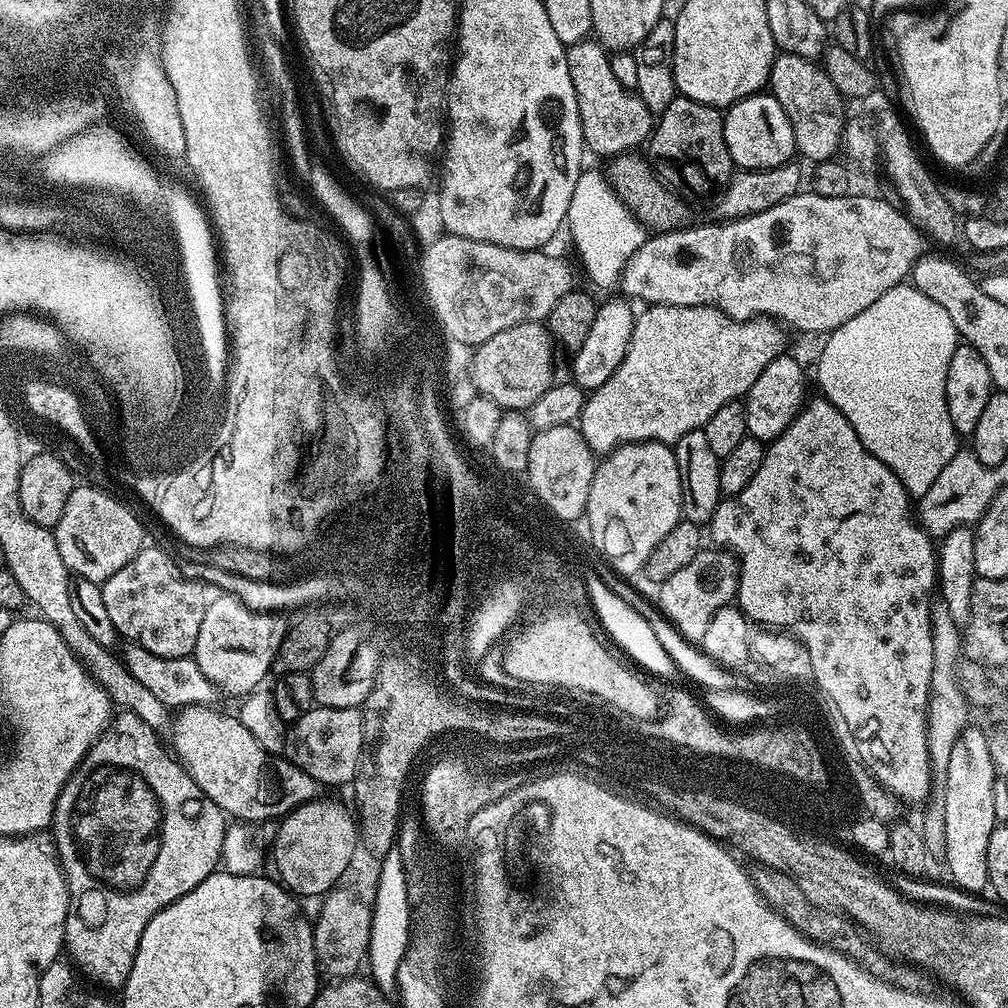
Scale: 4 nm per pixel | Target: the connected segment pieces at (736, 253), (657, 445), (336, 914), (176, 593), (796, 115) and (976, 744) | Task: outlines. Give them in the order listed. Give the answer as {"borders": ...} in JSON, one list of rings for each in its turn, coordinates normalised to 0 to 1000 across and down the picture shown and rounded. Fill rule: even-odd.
{"borders":[[[[798,188],[780,196],[780,200],[772,200],[772,204],[764,204],[764,208],[756,208],[731,218],[722,218],[717,220],[718,222],[694,222],[691,226],[680,224],[668,226],[665,230],[652,230],[644,233],[639,243],[623,258],[621,282],[623,278],[624,292],[622,291],[622,293],[624,295],[651,293],[654,301],[668,302],[669,304],[696,304],[699,302],[705,306],[717,306],[718,311],[725,317],[761,315],[773,319],[779,326],[787,325],[790,329],[814,329],[814,331],[826,329],[831,323],[843,319],[843,315],[855,312],[855,308],[859,308],[859,304],[867,304],[867,300],[871,300],[871,296],[875,296],[875,292],[879,292],[879,288],[883,288],[889,282],[898,281],[899,275],[904,271],[905,261],[908,260],[910,254],[918,249],[918,235],[914,233],[909,223],[888,201],[885,203],[883,199],[873,197],[872,193],[853,195],[844,192],[819,196],[805,188]]],[[[642,437],[639,440],[618,440],[616,444],[610,444],[607,448],[602,449],[602,451],[592,459],[589,478],[585,478],[585,494],[583,495],[583,506],[581,509],[583,528],[587,531],[587,540],[599,551],[599,556],[603,559],[602,563],[610,567],[612,571],[618,571],[620,573],[627,573],[630,567],[632,567],[632,569],[638,568],[645,550],[649,550],[649,542],[653,542],[653,538],[657,538],[657,534],[661,534],[661,530],[665,530],[665,526],[669,526],[669,522],[677,515],[675,506],[676,494],[677,478],[673,470],[671,449],[664,441],[656,440],[654,437]]],[[[345,879],[341,885],[329,881],[321,886],[316,894],[317,906],[310,917],[310,934],[313,943],[313,955],[316,963],[321,964],[331,972],[344,971],[352,968],[358,962],[365,947],[365,936],[367,935],[367,923],[369,922],[368,896],[353,886],[352,880]]],[[[144,542],[137,551],[117,569],[102,576],[99,588],[105,605],[109,608],[109,617],[113,617],[116,628],[123,631],[132,640],[149,645],[161,653],[181,653],[190,651],[196,637],[196,625],[200,625],[200,613],[206,604],[207,592],[202,591],[203,580],[196,575],[187,575],[179,567],[178,559],[170,556],[162,543]]],[[[774,52],[766,63],[762,83],[765,94],[784,118],[791,152],[806,159],[805,162],[808,163],[826,158],[832,152],[835,143],[839,110],[837,111],[836,97],[817,72],[816,66],[810,60]]],[[[961,720],[950,728],[946,744],[942,744],[942,760],[938,780],[935,785],[938,812],[938,855],[942,873],[947,880],[961,886],[972,887],[980,881],[978,839],[982,827],[988,822],[986,808],[986,772],[989,769],[978,731],[969,720]]]]}

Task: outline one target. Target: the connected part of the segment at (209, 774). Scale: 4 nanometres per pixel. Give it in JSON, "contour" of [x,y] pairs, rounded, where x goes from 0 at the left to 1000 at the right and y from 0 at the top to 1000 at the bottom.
{"contour":[[[210,704],[180,705],[174,711],[173,738],[179,741],[177,752],[188,772],[196,776],[200,788],[211,794],[223,811],[241,815],[273,814],[318,789],[315,775],[281,749],[260,744],[252,728],[233,709],[213,710]]]}

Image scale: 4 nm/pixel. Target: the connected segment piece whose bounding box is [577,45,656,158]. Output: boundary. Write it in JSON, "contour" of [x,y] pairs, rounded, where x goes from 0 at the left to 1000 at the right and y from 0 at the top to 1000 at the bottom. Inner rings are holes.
{"contour":[[[597,45],[593,53],[593,62],[596,65],[591,71],[591,97],[593,99],[572,99],[576,131],[580,148],[584,152],[587,150],[593,155],[610,157],[628,150],[633,144],[636,146],[645,136],[651,119],[649,112],[635,94],[628,88],[621,87],[610,76],[604,51]],[[607,107],[611,107],[611,115],[603,115]]]}

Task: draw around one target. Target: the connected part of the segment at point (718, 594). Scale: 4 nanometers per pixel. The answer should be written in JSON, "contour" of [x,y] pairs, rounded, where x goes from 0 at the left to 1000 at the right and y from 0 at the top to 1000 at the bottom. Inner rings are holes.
{"contour":[[[696,546],[688,558],[677,562],[677,565],[672,565],[666,573],[661,573],[661,577],[653,580],[655,606],[682,635],[688,637],[697,636],[704,613],[730,595],[732,563],[727,553],[714,546],[705,547]]]}

